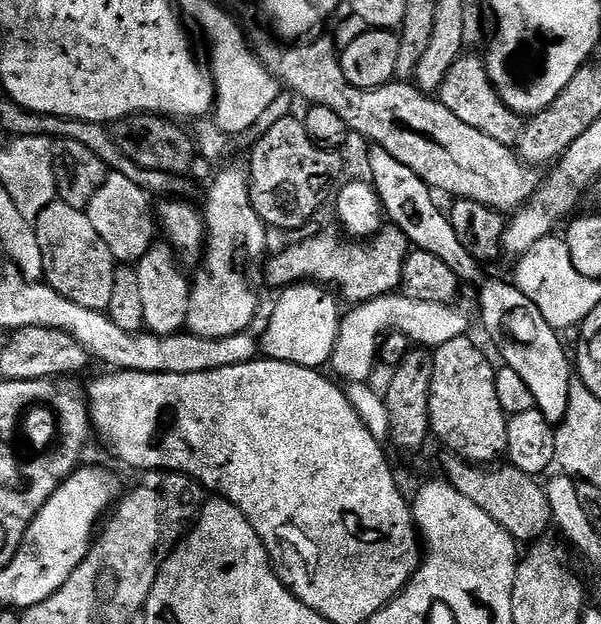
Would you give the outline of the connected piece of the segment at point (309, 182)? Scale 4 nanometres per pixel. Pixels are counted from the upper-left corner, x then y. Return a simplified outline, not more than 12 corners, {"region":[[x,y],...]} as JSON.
{"region":[[281,117],[249,153],[266,226],[301,229],[342,172]]}

